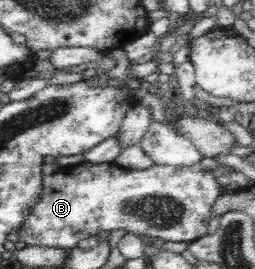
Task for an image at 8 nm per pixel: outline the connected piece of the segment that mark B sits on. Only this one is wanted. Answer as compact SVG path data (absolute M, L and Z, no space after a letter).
M83 162L73 167L64 167L52 175L42 176L40 202L35 204L20 230L19 240L30 246L60 247L76 251L80 240L100 231L123 228L127 233L170 242L193 243L208 234L208 224L216 214L213 206L222 196L222 185L216 179L218 173L196 162L190 166L164 166L154 164L146 170L122 168L112 162Z

